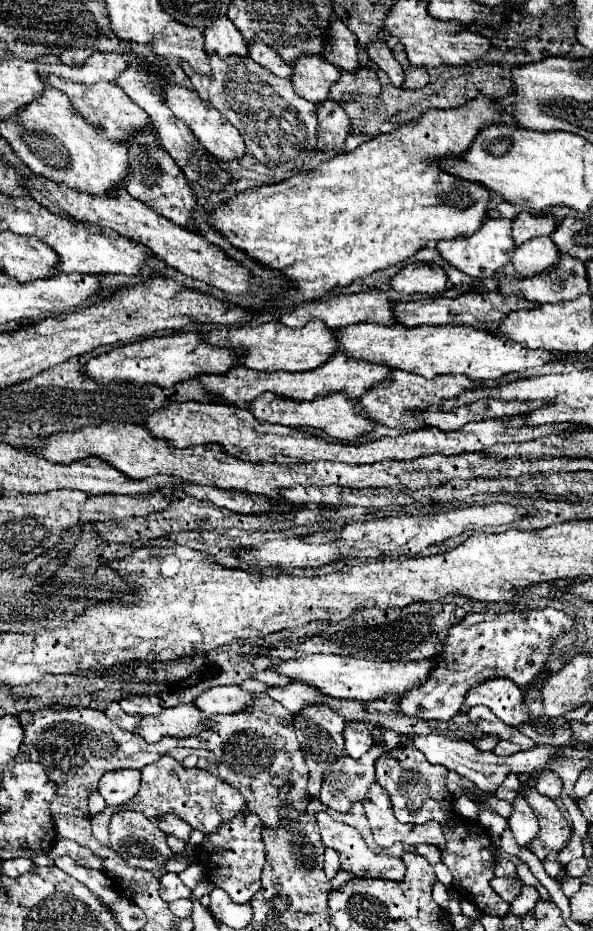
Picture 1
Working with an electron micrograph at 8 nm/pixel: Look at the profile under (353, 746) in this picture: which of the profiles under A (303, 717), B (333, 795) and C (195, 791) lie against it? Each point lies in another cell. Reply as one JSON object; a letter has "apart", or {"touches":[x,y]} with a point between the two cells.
{"A":{"touches":[343,739]},"B":{"touches":[361,755]},"C":"apart"}

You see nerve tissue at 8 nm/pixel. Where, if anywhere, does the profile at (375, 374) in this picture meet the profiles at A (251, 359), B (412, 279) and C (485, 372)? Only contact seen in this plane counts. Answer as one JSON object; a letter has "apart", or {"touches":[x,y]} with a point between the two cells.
{"A":{"touches":[286,370]},"B":"apart","C":{"touches":[366,359]}}

